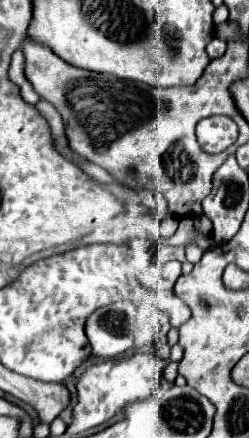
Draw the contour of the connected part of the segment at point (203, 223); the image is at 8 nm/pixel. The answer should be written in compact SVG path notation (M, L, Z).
M204 214L198 216L198 218L194 218L194 228L196 228L196 232L202 234L202 236L210 236L210 234L212 234L212 222L210 222L210 218L206 218Z

